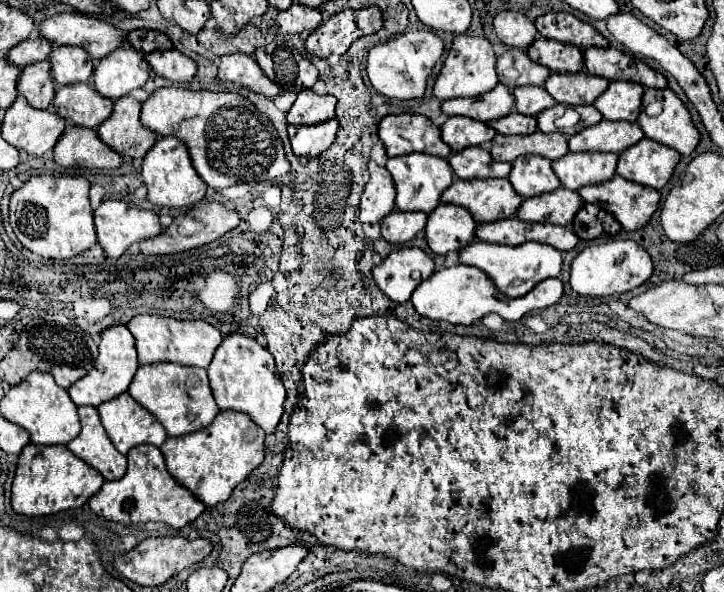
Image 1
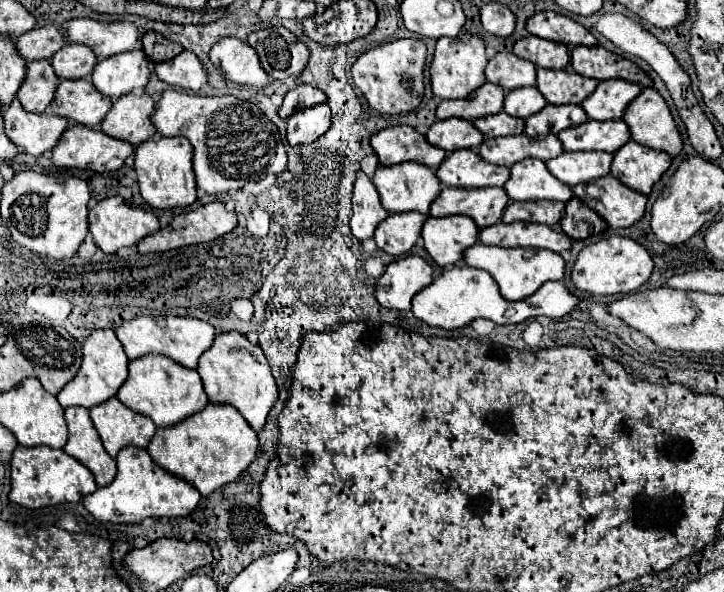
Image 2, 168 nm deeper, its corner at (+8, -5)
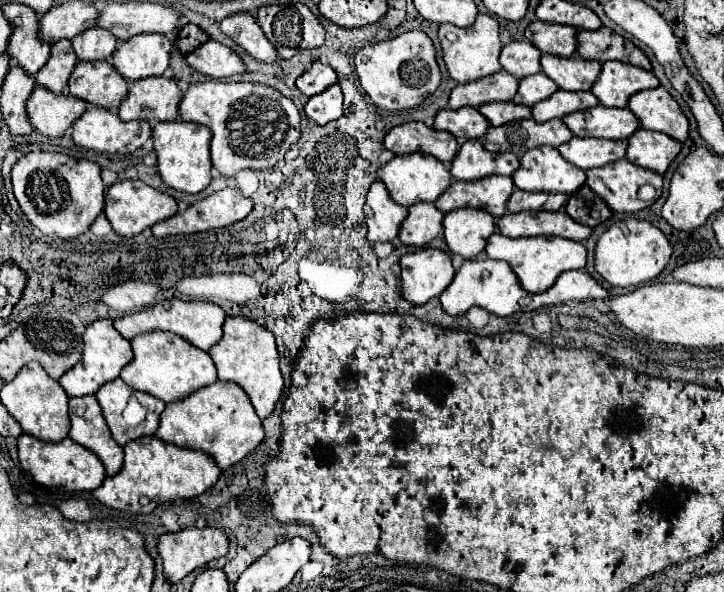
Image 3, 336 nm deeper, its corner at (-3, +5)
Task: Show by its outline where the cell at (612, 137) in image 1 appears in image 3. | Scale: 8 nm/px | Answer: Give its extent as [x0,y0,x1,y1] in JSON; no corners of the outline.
[564,104,638,140]

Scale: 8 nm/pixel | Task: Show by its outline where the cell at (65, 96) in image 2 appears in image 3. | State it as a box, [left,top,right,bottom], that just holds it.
[68,60,128,112]

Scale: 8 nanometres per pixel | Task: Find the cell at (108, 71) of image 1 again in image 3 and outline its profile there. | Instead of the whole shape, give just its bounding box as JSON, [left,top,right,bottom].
[114,34,172,80]

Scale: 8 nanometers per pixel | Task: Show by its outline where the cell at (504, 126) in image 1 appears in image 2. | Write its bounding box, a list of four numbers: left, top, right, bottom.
[473,112,523,138]

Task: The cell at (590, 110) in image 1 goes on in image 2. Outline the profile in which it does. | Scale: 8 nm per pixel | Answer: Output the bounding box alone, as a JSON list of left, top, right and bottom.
[525,104,587,138]

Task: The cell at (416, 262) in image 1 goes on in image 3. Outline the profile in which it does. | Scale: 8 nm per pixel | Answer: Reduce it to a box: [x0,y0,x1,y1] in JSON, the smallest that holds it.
[400,248,454,304]

